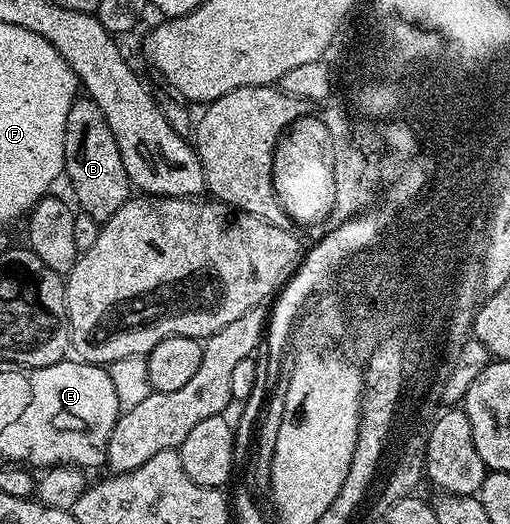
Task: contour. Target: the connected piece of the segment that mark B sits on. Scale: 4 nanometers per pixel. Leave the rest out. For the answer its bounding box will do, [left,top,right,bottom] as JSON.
[64,98,130,223]

